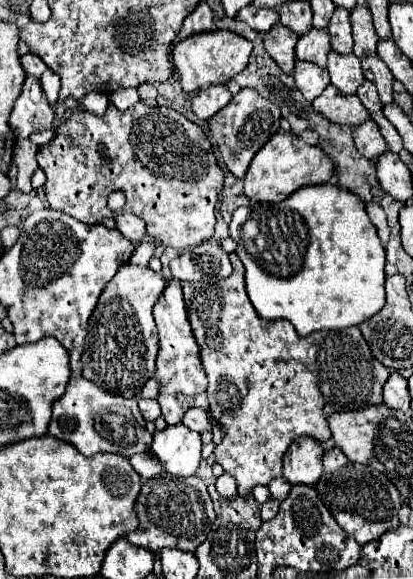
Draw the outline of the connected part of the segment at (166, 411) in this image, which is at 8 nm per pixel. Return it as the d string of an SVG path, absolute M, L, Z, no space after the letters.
M168 279L162 295L153 308L154 321L160 333L160 353L156 359L156 379L160 379L162 387L160 387L160 397L158 403L162 407L162 417L166 419L168 425L176 425L182 421L184 411L190 409L190 405L186 401L178 401L178 393L186 395L186 397L194 397L200 391L206 391L206 373L202 369L202 361L200 361L200 349L196 345L196 339L192 335L188 317L186 317L186 305L182 299L182 287L176 279Z

